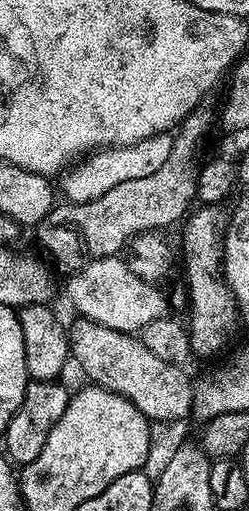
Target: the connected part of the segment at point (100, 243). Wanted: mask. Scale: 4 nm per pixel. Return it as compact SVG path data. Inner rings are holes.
M207 105L196 107L179 124L179 136L176 134L172 138L169 157L165 160L165 165L157 169L157 173L149 173L149 177L137 177L134 181L125 181L122 185L109 189L109 193L101 193L101 197L93 201L63 201L52 207L51 212L34 228L33 234L39 238L44 251L42 254L50 260L54 270L77 272L101 257L119 255L122 247L124 250L141 233L159 231L163 227L173 226L175 222L178 224L188 214L187 206L191 199L193 203L196 198L199 167L195 158L199 155L199 146L210 127L210 109Z

